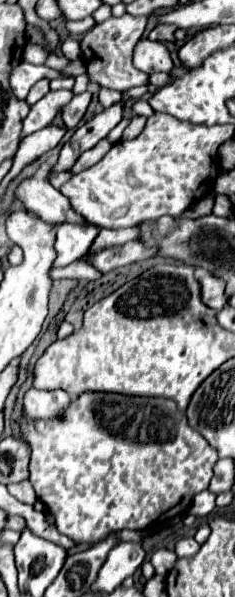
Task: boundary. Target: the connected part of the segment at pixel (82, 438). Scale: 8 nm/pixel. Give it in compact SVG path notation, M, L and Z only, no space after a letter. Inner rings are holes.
M87 391L87 393L79 395L79 399L75 399L67 405L67 415L63 415L63 419L43 419L43 423L23 423L23 417L21 417L19 425L21 425L21 439L31 447L31 463L29 463L31 477L29 477L29 481L33 483L37 497L45 503L49 513L55 517L57 529L63 535L67 535L69 539L73 539L77 545L97 543L97 541L105 539L109 533L121 531L121 529L149 529L149 527L169 521L175 515L187 513L193 497L199 491L209 487L209 481L213 477L213 467L217 463L217 451L207 443L207 439L203 439L203 435L199 435L195 429L189 427L187 417L185 417L185 413L181 413L177 409L177 403L173 399L163 399L163 397L133 397L133 395L111 395L111 393Z

